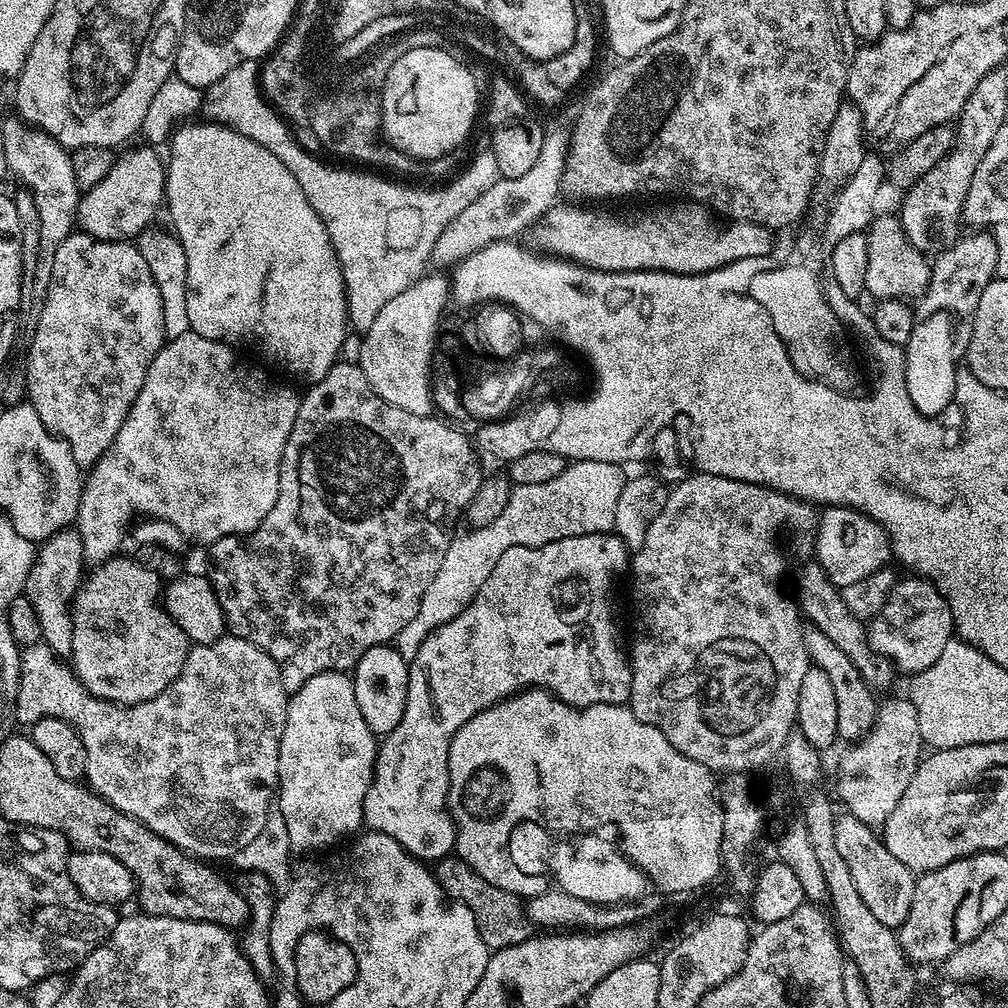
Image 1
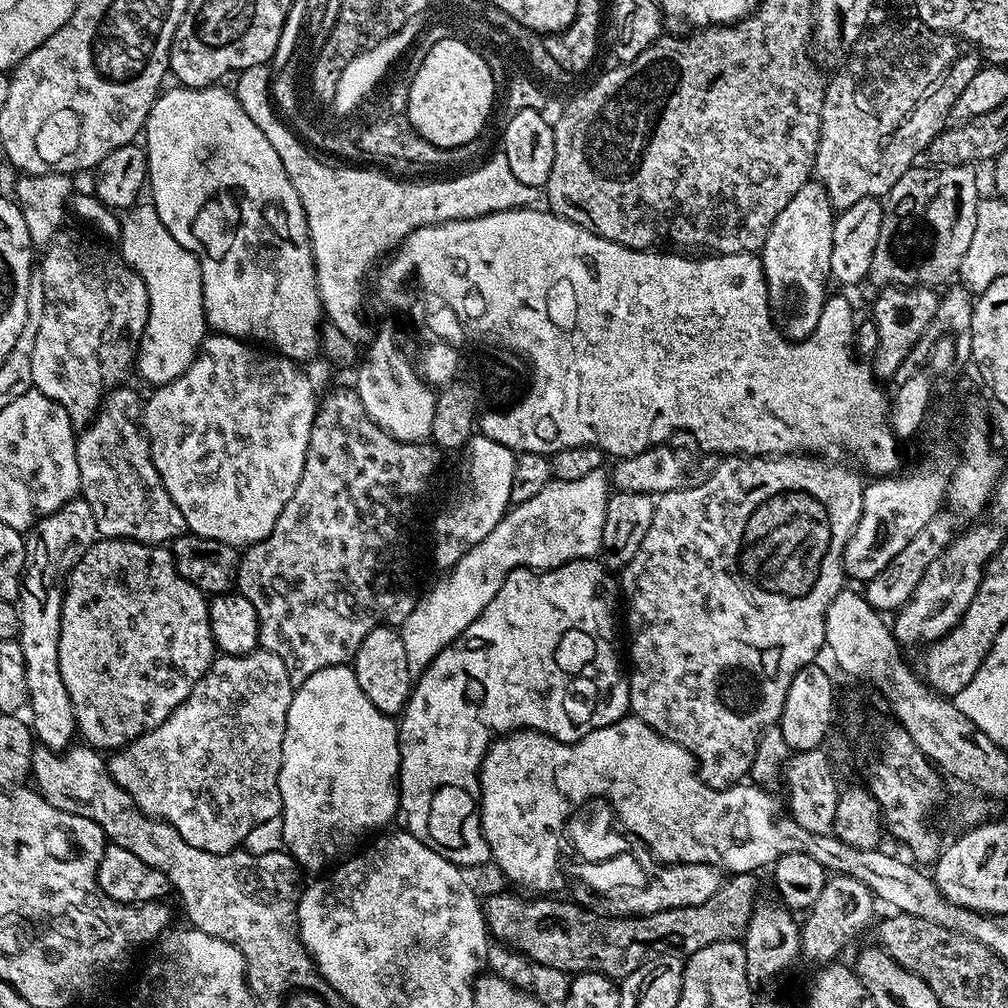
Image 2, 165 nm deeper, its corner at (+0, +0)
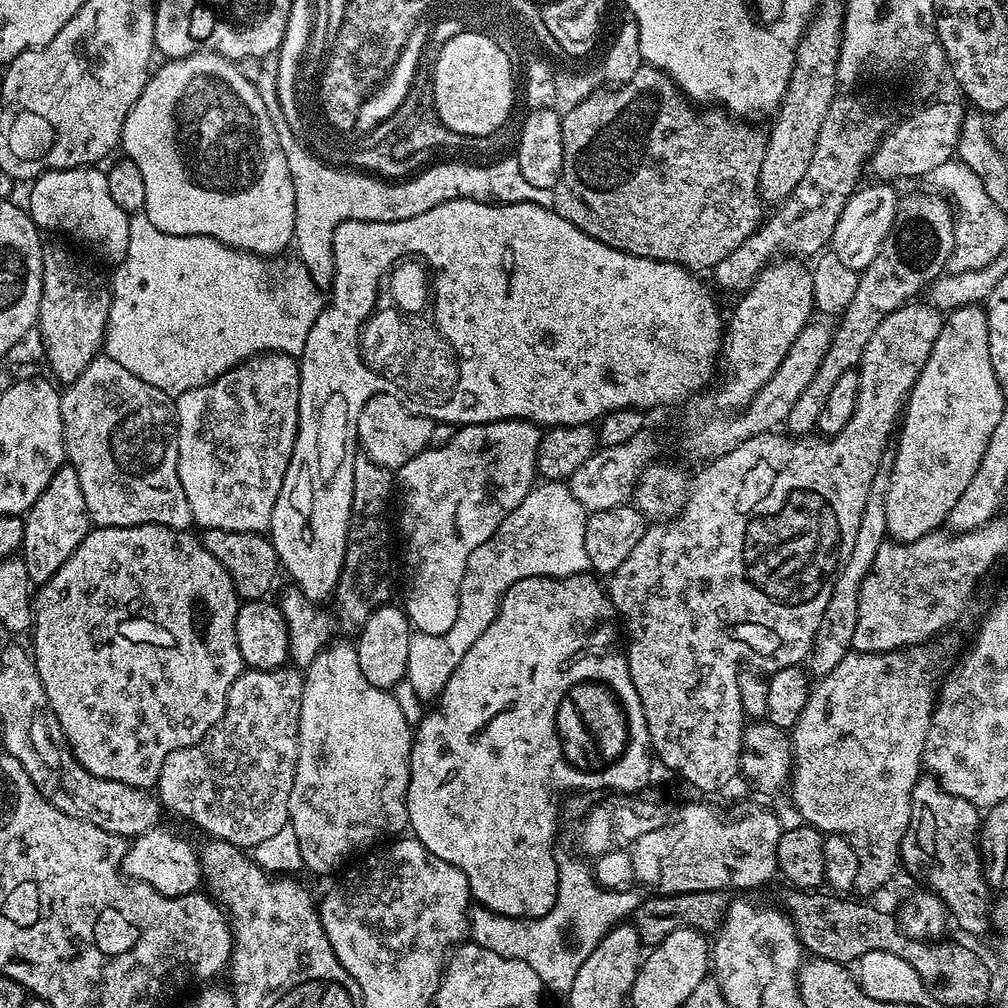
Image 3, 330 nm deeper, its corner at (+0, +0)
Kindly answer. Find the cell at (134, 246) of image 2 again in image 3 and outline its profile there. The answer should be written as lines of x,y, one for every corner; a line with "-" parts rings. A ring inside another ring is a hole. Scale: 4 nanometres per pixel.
132,214
128,217
130,226
130,246
126,250
124,259
115,265
116,273
110,279
112,305
108,315
108,329
104,335
103,351
111,360
118,362
118,366
130,370
134,378
142,378
142,382
150,382
150,386
158,386
170,397
178,397
183,392
194,390
198,386
206,386
226,374
234,366
252,356
259,356
266,352
284,352
287,356
299,357
300,351
306,346
306,334
310,334
310,326
318,318
326,303
325,293
310,278
306,266
298,258
291,258
281,266
280,272
271,268
267,259
255,256
253,252
243,252
241,248
231,248
209,236
179,236
158,230
154,222
143,214

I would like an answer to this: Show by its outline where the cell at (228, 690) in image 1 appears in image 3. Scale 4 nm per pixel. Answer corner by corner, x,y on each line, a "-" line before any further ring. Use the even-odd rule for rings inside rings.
285,666
275,668
274,670
258,670
257,668
248,668
241,672
240,677
230,686
230,694
226,702
226,710
222,718
214,725
211,730
205,734
201,740
194,746
179,748
162,762
160,776
156,780
155,791
158,793
158,799
165,809
177,812
180,816
185,816
192,824
197,824
202,831
208,832
209,837
230,842
236,848
241,850
253,850
260,842
266,838
274,837
286,826
288,822
288,799
290,798
290,786
294,782
294,770
296,769
296,758
298,756
298,722
300,721
300,707
302,706
302,694
304,693
303,675
295,667

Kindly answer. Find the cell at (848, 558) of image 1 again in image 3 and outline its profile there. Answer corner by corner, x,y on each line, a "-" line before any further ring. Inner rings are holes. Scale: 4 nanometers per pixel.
980,306
956,308
947,313
938,342
932,344
930,358
926,358
926,366
912,387
898,428
900,444
895,445
892,485
886,498
887,535
893,541
909,544
937,531
947,521
954,502
962,498
966,486
970,486
974,474
978,474
982,454
986,454
986,446
990,446
990,434
994,434
994,426
998,426
998,418
1002,418
1005,411
1006,397
990,362
987,311

